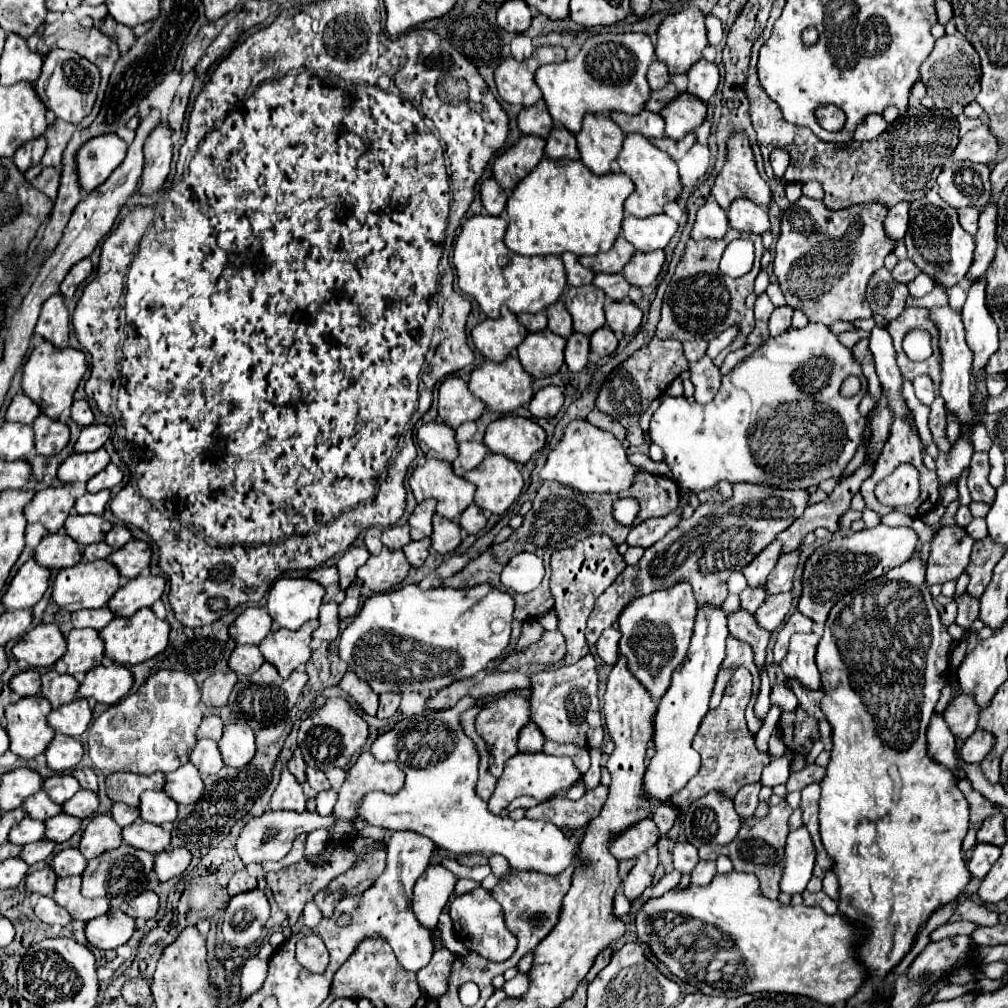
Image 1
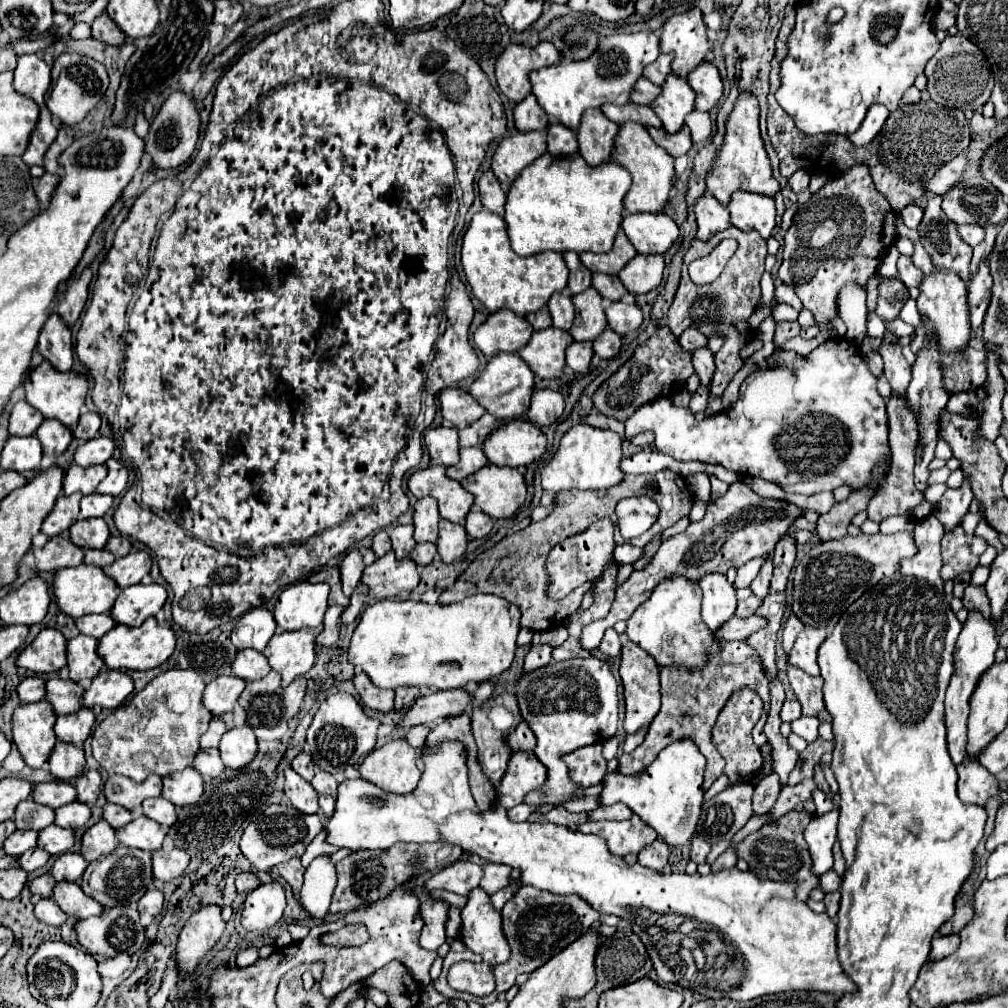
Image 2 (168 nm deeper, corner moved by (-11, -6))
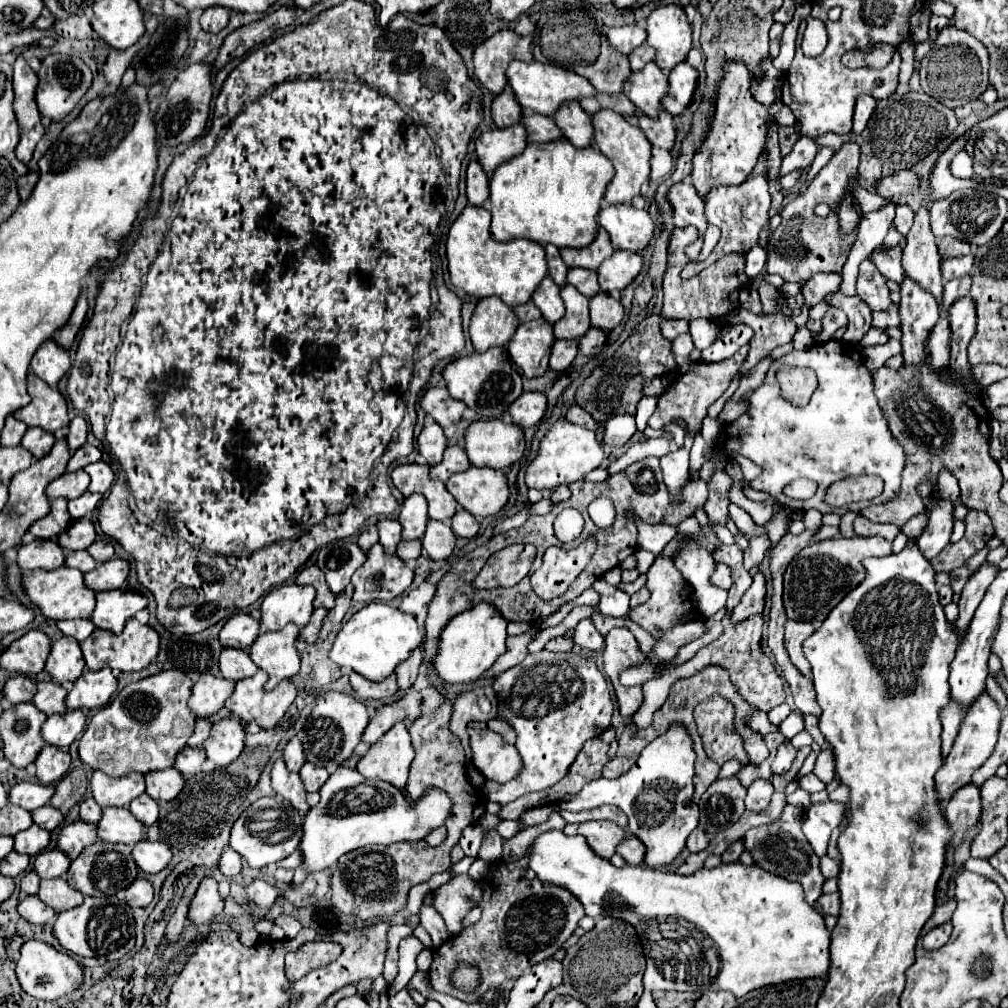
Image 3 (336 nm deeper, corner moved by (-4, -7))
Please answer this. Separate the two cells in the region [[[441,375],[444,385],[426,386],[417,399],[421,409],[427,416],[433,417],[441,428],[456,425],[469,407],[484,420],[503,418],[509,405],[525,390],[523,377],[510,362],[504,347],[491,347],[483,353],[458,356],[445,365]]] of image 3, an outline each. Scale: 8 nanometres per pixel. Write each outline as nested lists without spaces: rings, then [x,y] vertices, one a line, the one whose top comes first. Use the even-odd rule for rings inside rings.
[[[491,347],[483,353],[458,356],[445,365],[441,375],[450,398],[465,403],[467,408],[475,409],[484,420],[505,417],[509,405],[525,390],[523,377],[510,362],[504,347]]]
[[[426,386],[422,394],[419,395],[417,402],[421,409],[433,417],[436,423],[441,428],[448,428],[454,426],[467,409],[465,403],[457,399],[452,399],[449,396],[449,392],[446,390],[446,386]]]

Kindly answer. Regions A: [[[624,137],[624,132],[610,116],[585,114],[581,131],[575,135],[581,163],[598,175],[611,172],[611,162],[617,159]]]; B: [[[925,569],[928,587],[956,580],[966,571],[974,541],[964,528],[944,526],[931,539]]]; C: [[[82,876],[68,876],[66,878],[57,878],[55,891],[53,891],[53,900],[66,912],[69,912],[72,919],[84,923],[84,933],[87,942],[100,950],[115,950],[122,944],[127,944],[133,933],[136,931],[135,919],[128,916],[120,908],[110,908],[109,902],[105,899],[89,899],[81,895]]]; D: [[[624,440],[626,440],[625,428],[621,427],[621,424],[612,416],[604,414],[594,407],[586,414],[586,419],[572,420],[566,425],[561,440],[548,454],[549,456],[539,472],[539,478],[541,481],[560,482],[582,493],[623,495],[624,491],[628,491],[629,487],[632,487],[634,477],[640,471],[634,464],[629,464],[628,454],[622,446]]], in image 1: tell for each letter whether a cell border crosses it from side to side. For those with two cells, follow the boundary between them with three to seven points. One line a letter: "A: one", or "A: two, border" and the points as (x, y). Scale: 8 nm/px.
A: one
B: one
C: two, border (110, 908), (106, 914), (89, 919), (84, 923)
D: two, border (585, 419), (601, 429), (611, 432), (621, 442)

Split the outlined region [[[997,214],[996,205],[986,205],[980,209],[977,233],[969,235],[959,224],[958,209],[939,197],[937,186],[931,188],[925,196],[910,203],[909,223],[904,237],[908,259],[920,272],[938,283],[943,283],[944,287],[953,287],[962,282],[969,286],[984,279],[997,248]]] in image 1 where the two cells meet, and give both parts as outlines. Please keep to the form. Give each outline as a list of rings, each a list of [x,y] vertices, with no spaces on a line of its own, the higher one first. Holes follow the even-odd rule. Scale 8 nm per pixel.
[[[933,187],[925,196],[910,203],[909,223],[905,233],[908,259],[920,272],[932,280],[943,283],[944,287],[953,287],[965,282],[973,262],[974,235],[969,235],[958,220],[958,209],[945,203],[939,197],[938,187]]]
[[[986,205],[980,209],[978,229],[974,235],[975,249],[973,262],[965,279],[967,286],[977,282],[977,280],[984,279],[985,272],[989,269],[989,265],[993,263],[997,248],[997,214],[996,205]]]

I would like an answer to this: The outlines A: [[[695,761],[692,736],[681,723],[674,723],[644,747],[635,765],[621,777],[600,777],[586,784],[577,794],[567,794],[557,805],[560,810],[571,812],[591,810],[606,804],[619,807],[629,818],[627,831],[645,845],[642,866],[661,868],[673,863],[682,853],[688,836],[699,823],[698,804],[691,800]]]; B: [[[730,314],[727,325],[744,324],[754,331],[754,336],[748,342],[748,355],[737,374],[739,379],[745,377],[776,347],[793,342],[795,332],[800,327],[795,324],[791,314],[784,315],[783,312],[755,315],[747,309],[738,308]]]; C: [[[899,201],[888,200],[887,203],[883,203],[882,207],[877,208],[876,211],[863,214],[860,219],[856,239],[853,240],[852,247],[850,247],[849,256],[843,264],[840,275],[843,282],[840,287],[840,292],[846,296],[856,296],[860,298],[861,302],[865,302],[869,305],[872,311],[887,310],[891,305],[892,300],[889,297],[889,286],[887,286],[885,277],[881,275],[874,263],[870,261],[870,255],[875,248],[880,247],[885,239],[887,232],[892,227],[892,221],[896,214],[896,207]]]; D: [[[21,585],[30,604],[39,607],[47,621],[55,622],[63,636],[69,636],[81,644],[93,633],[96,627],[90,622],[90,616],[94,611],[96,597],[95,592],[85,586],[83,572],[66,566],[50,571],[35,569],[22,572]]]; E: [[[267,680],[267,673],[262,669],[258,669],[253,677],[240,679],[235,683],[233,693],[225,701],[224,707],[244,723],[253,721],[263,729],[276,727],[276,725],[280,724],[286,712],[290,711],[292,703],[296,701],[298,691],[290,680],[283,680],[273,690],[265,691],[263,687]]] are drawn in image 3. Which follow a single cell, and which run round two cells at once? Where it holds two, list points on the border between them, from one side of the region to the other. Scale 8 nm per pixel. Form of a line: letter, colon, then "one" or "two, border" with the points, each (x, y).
A: one
B: one
C: two, border (869, 258), (866, 258), (857, 267), (856, 295)
D: two, border (89, 618), (64, 618), (55, 622)
E: one

